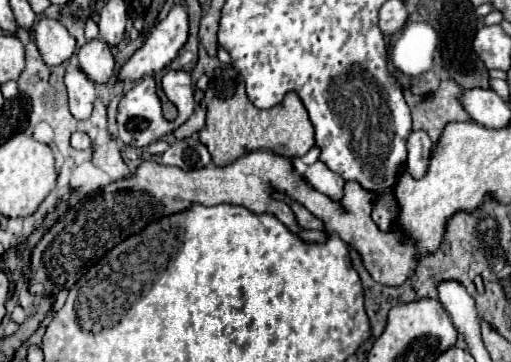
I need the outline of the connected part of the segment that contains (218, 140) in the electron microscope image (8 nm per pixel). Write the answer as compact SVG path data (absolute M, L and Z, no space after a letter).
M231 66L219 68L211 78L209 88L205 90L205 102L207 122L199 132L199 138L217 166L227 166L251 150L271 150L287 158L297 158L305 156L315 144L315 128L295 92L289 92L281 104L269 110L259 110L247 98L241 74Z

